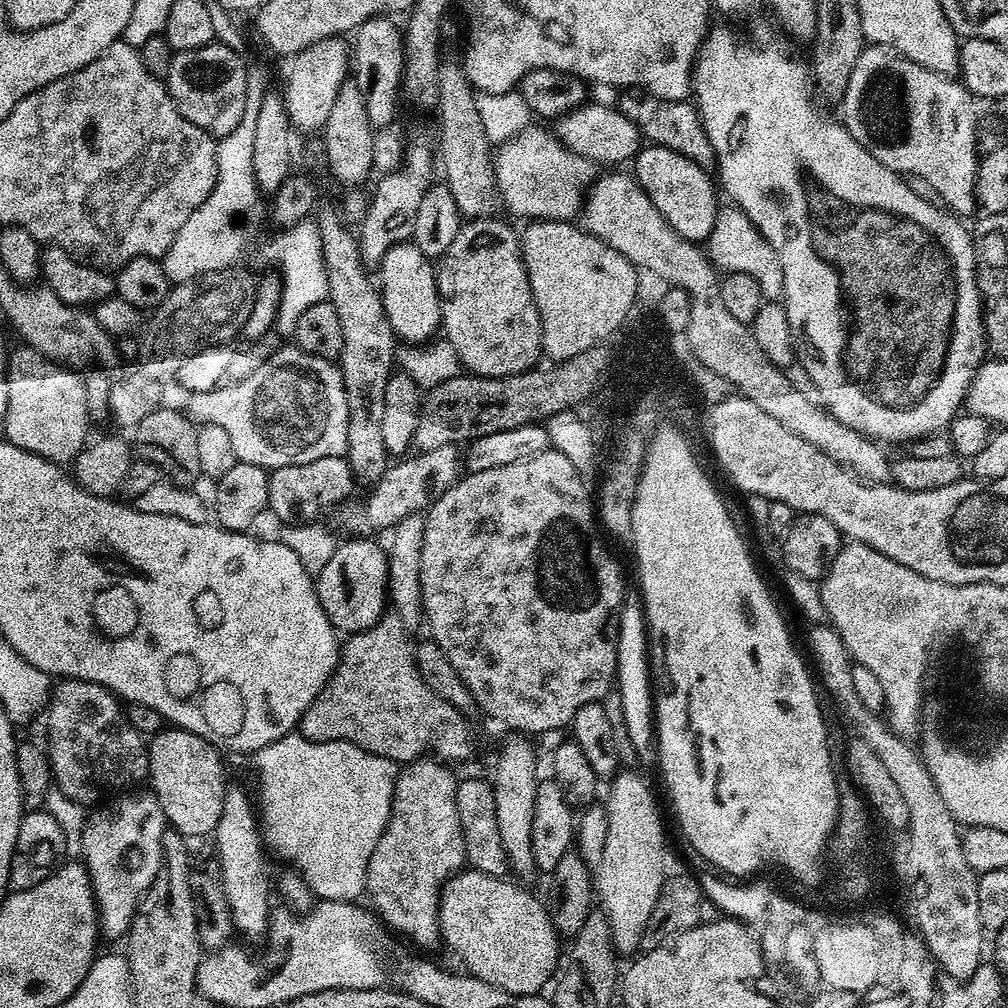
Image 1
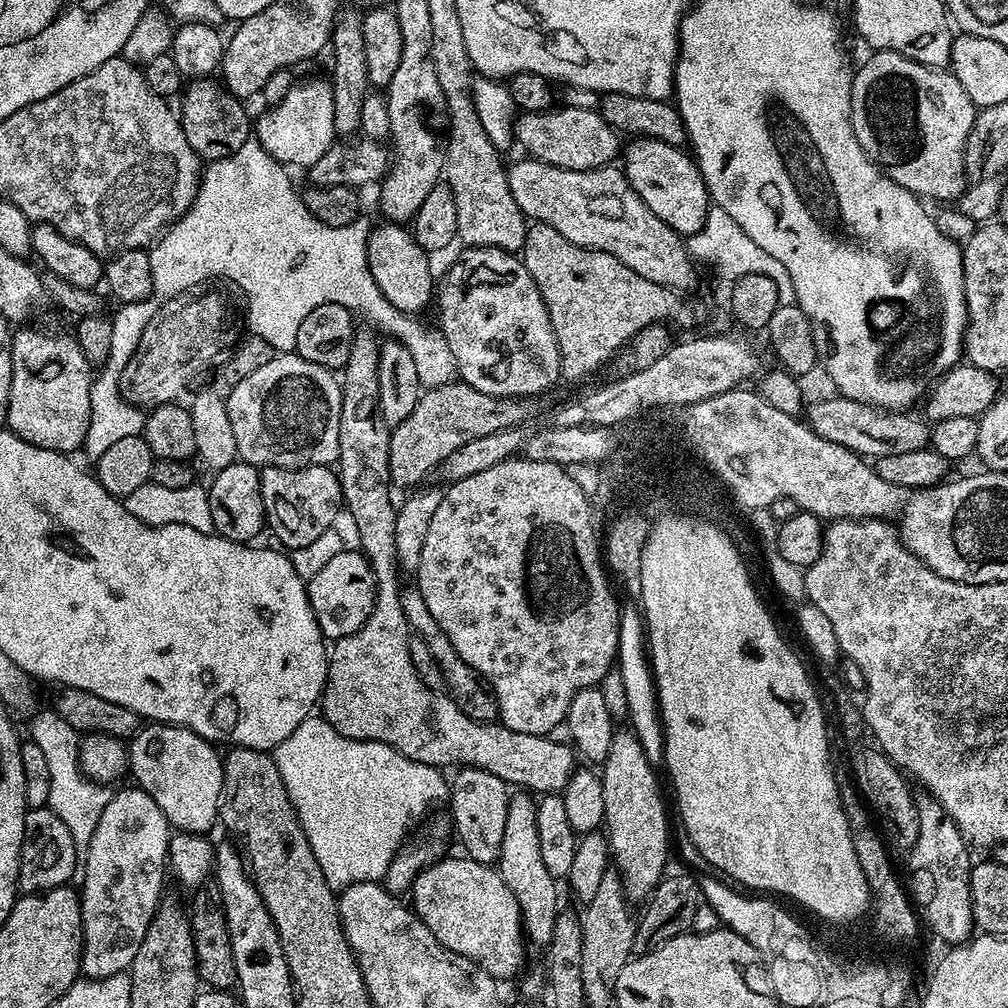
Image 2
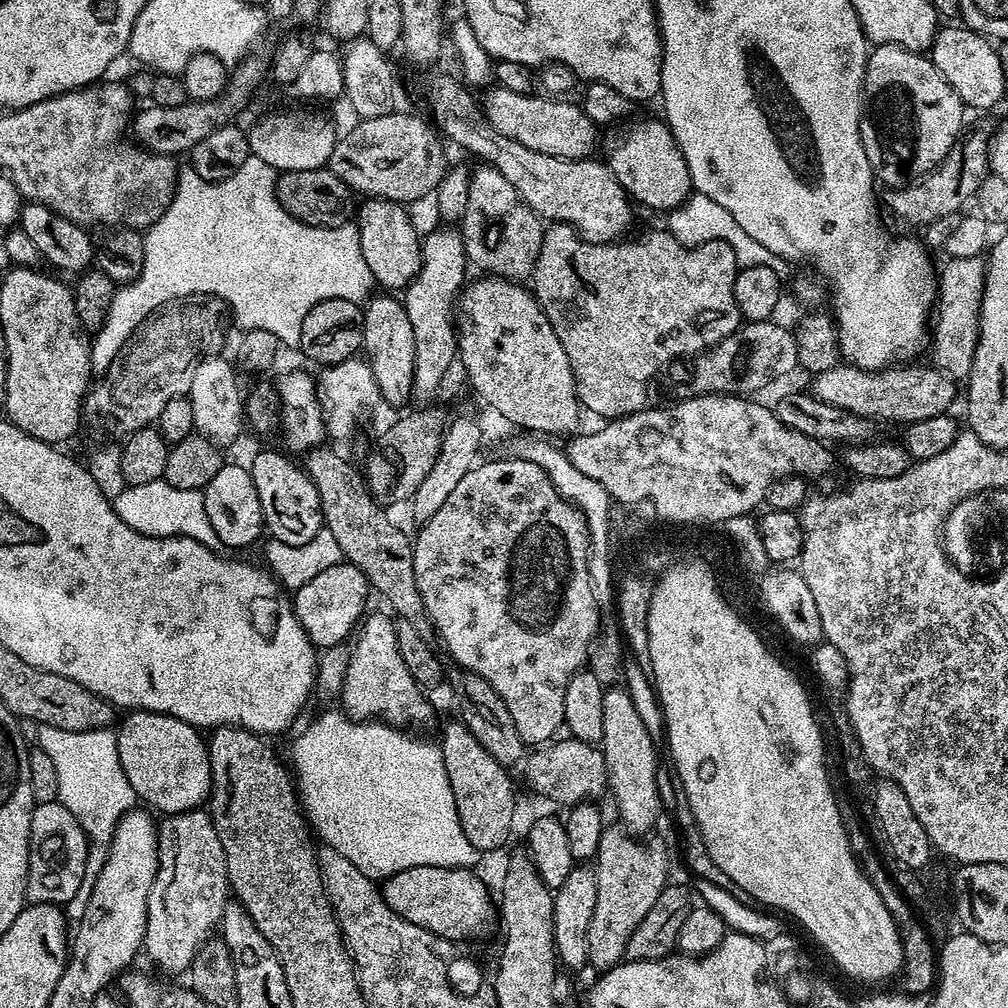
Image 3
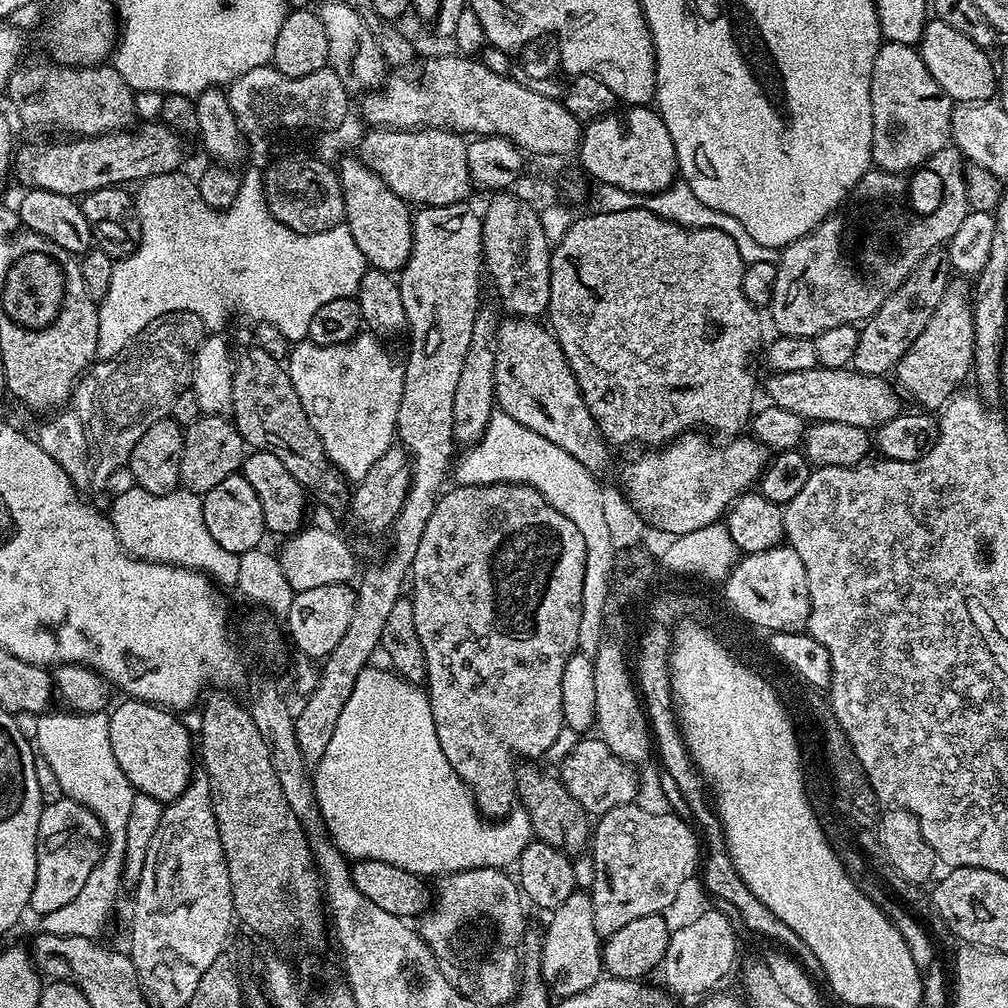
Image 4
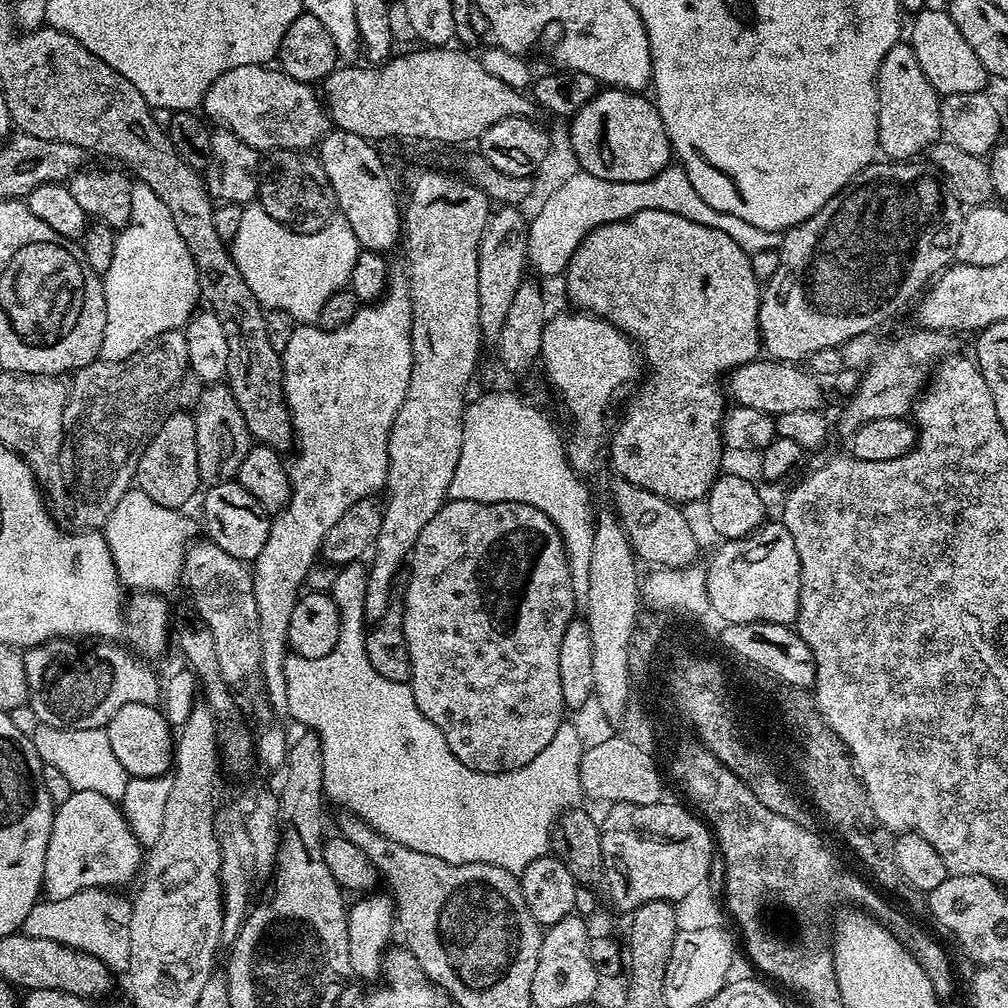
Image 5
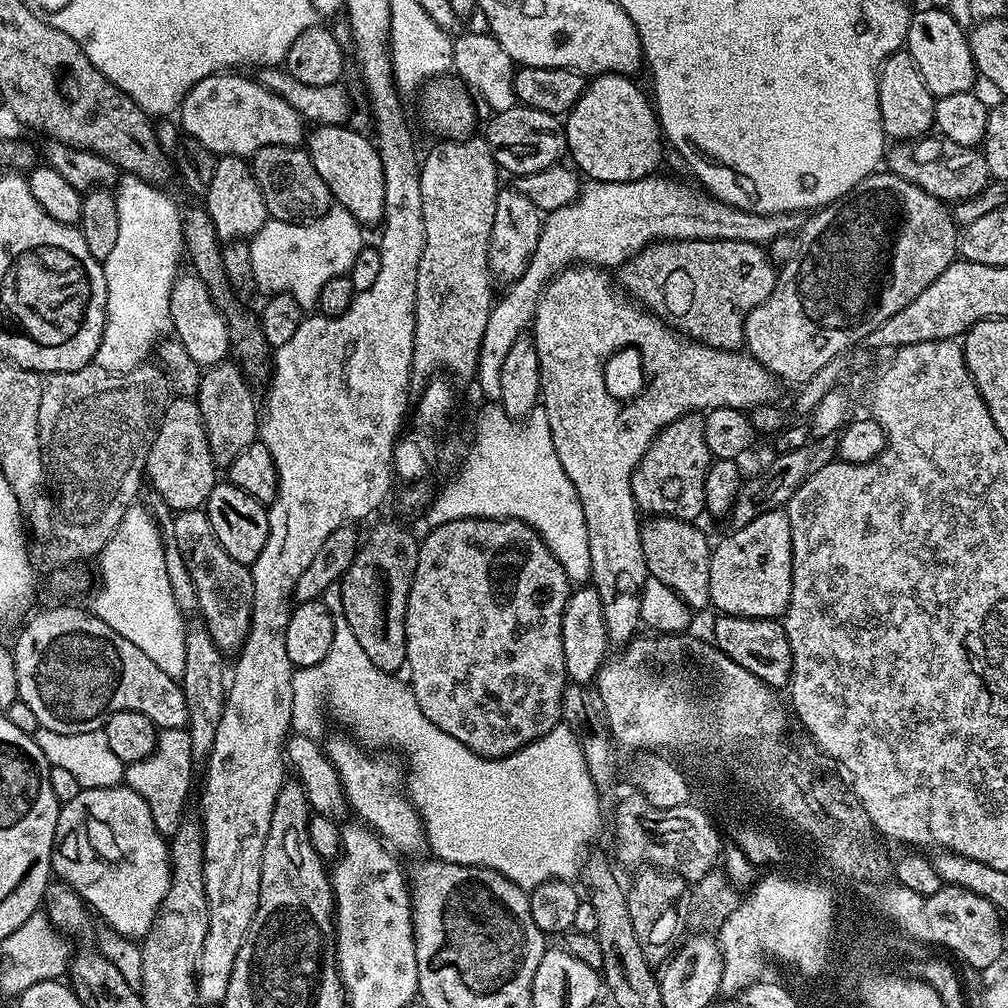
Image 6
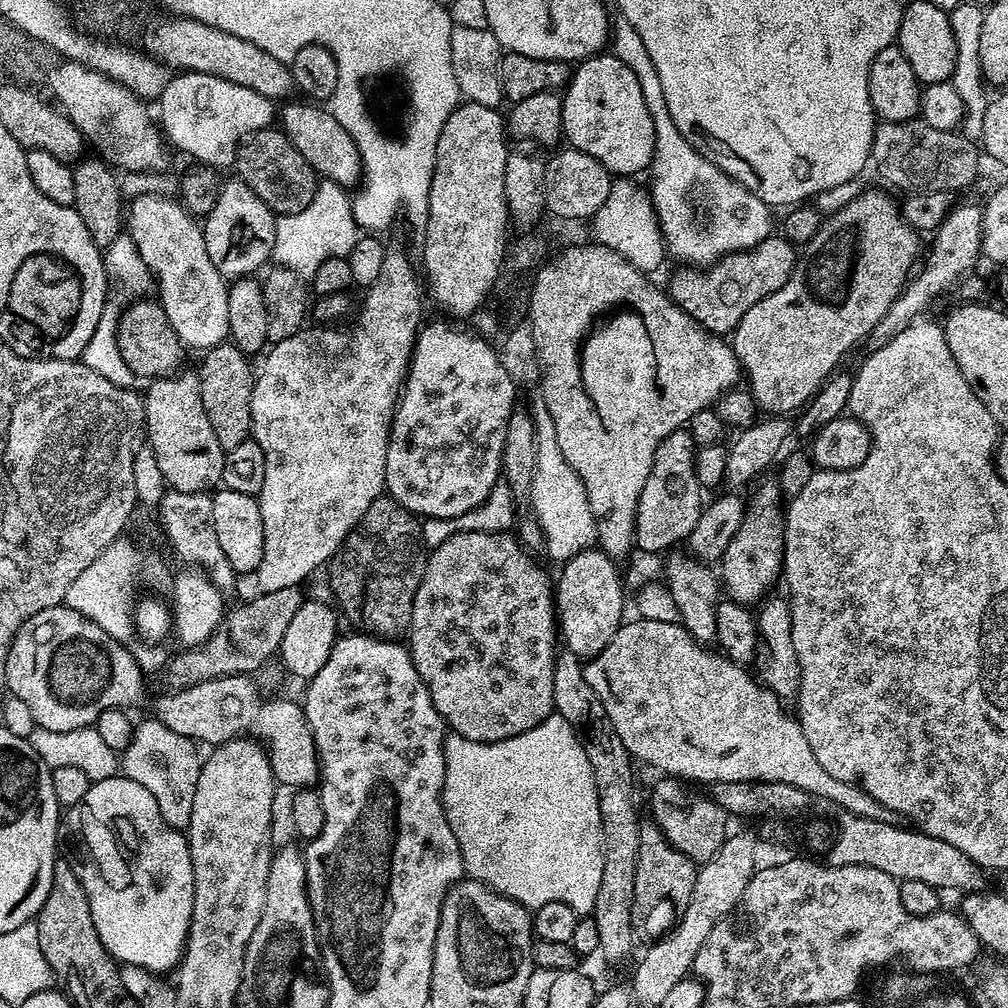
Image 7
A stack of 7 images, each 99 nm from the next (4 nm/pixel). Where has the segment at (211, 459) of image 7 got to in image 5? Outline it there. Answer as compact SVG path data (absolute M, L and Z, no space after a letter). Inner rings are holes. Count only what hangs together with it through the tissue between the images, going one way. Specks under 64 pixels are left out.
M173 410L148 441L136 467L135 487L141 488L158 506L183 509L201 491L198 472L196 417L188 410Z

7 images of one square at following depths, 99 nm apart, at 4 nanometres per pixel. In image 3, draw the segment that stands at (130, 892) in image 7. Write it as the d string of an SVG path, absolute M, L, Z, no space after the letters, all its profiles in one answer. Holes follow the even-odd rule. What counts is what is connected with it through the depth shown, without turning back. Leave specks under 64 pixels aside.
M59 800L36 804L30 818L30 846L28 847L28 881L25 901L28 904L55 904L67 906L70 898L78 894L86 874L88 839L78 826L78 818L66 810Z

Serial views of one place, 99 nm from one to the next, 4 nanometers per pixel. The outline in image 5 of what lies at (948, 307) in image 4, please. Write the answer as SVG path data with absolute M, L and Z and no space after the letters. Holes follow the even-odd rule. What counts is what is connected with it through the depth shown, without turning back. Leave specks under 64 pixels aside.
M915 331L901 340L893 339L888 352L876 360L876 368L870 366L862 372L860 385L845 403L849 404L840 416L840 432L844 438L852 437L860 427L874 418L907 417L925 391L934 369L941 360L953 355L953 333Z

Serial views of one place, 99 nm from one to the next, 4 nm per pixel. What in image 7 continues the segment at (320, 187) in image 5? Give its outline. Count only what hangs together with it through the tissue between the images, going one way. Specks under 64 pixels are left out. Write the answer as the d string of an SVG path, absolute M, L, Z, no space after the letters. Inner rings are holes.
M269 126L246 137L236 151L234 172L276 216L298 214L314 202L318 174L279 127Z

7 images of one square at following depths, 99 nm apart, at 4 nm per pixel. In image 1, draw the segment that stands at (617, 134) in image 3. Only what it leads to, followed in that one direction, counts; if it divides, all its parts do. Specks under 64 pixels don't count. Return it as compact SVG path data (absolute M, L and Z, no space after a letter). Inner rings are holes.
M660 144L641 147L634 157L634 175L642 191L654 202L654 206L666 218L666 222L682 238L693 242L707 241L714 230L718 203L714 180L707 176L701 165Z

